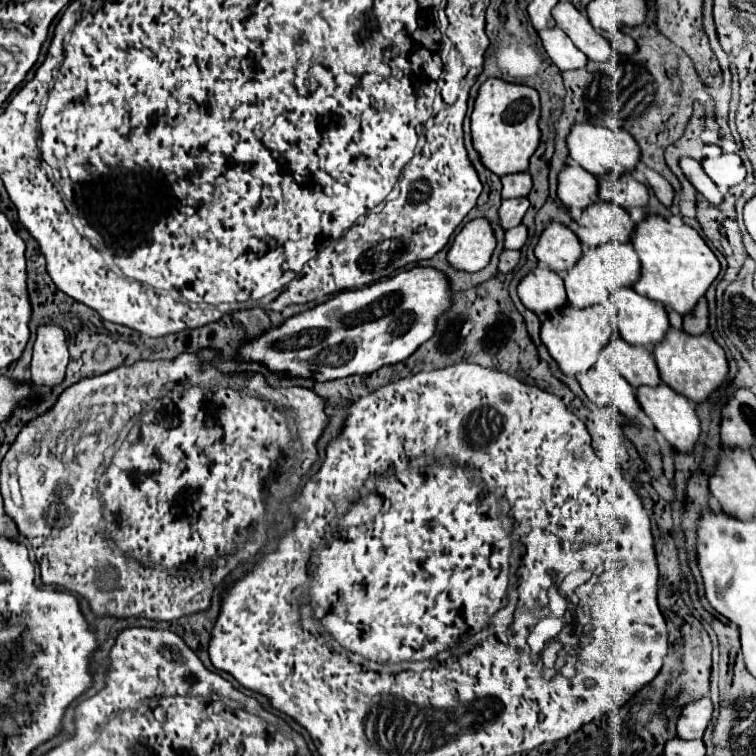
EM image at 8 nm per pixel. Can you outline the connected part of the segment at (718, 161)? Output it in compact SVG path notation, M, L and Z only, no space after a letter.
M719 155L719 157L707 157L701 161L705 173L713 179L719 187L733 187L739 185L745 179L745 167L739 155Z

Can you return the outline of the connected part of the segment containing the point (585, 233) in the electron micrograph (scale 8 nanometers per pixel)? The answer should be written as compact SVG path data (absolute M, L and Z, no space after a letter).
M595 199L577 221L579 231L577 237L585 247L597 247L601 243L609 243L613 239L625 243L631 239L635 223L629 213L617 203Z

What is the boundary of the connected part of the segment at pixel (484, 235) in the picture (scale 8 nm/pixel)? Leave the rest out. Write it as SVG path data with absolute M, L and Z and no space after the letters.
M487 219L469 221L461 233L455 237L447 251L447 261L451 267L473 273L487 267L491 253L495 249L495 235Z

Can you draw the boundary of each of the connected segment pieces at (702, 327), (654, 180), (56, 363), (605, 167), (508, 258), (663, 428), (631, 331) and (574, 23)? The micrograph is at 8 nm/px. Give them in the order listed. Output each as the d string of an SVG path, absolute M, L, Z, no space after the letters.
M701 297L695 305L695 309L683 317L683 329L691 335L697 335L697 333L705 333L707 331L707 299Z
M645 169L645 177L647 177L647 183L651 185L653 193L657 195L657 199L659 199L665 207L671 207L671 201L673 201L673 195L675 195L673 187L671 187L657 171L653 171L653 169Z
M41 325L37 329L37 339L33 345L31 359L31 383L35 387L59 385L65 377L69 361L67 337L57 325Z
M575 123L571 127L567 135L567 149L569 149L569 157L595 177L603 177L607 173L629 173L641 163L639 159L641 151L637 151L637 143L627 131L621 131L619 137L609 127L597 127L591 123Z
M501 251L499 255L499 271L509 273L519 263L519 251Z
M661 383L657 387L647 387L647 385L637 387L637 401L641 403L641 409L653 421L655 429L661 431L661 435L671 443L673 449L679 449L679 451L691 451L693 449L695 441L701 435L701 425L699 425L699 419L695 415L695 407L687 397L677 395L671 387Z
M617 287L615 291L609 293L607 303L595 303L595 305L603 305L607 309L613 331L617 327L617 331L621 331L621 337L631 345L643 345L647 349L653 349L665 337L665 331L669 329L667 313L661 307L661 303L635 293L633 287Z
M557 3L553 7L553 19L557 21L557 27L571 37L575 47L583 51L591 61L607 61L613 55L609 41L601 33L597 33L589 19L571 3Z

